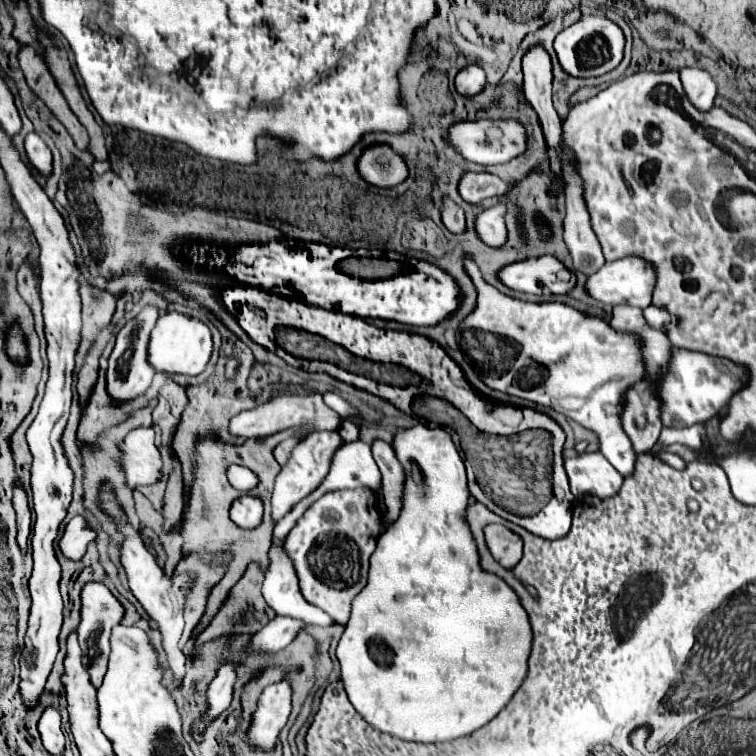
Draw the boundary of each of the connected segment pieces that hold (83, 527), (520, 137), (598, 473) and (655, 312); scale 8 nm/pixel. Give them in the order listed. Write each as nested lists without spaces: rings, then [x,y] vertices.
[[[76,515],[66,525],[64,537],[60,539],[60,549],[68,559],[80,561],[86,553],[86,547],[96,539],[96,535],[98,535],[98,531],[88,525],[86,517]]]
[[[500,119],[500,121],[460,121],[448,127],[446,131],[448,145],[466,161],[478,163],[478,165],[496,165],[506,163],[508,159],[520,155],[526,149],[526,133],[524,127],[514,119]]]
[[[584,453],[578,457],[564,459],[570,491],[580,497],[584,493],[596,497],[610,497],[623,484],[623,477],[600,453]]]
[[[650,305],[648,309],[644,309],[644,317],[646,317],[650,327],[656,327],[660,331],[666,331],[668,325],[672,323],[672,315],[668,315],[668,311],[664,311],[662,307],[652,307]]]

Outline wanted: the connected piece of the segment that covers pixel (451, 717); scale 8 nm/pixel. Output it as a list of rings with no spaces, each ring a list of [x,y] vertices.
[[[416,425],[412,429],[400,429],[398,435],[394,437],[394,449],[396,449],[400,463],[404,463],[404,471],[406,471],[404,511],[400,519],[392,523],[390,527],[386,527],[378,539],[378,547],[370,559],[368,585],[352,601],[352,615],[338,643],[336,655],[342,667],[342,681],[344,681],[348,699],[372,727],[384,733],[390,733],[398,739],[404,739],[404,741],[416,741],[416,743],[452,741],[452,739],[470,735],[472,731],[484,727],[506,707],[508,699],[512,699],[516,687],[520,687],[524,673],[528,671],[528,651],[532,645],[532,631],[528,629],[528,617],[524,615],[524,609],[520,607],[520,601],[516,599],[516,593],[500,577],[480,571],[476,545],[472,543],[472,535],[468,531],[468,525],[464,523],[464,511],[470,499],[470,493],[466,487],[466,467],[458,449],[452,443],[450,433],[444,431],[442,427],[428,429],[424,425]]]

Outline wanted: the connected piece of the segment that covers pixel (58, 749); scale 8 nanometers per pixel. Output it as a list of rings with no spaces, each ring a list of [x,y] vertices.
[[[46,707],[40,721],[38,721],[38,731],[42,735],[44,747],[52,755],[62,755],[64,753],[64,733],[60,727],[60,711],[56,707]]]

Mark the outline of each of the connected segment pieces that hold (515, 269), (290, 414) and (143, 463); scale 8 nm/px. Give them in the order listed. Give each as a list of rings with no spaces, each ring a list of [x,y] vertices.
[[[536,257],[510,263],[498,271],[498,279],[512,291],[530,295],[564,295],[576,285],[570,273],[556,257]]]
[[[282,393],[282,395],[274,395],[268,403],[258,405],[250,411],[242,411],[240,415],[232,417],[228,423],[228,431],[234,437],[264,437],[264,435],[274,435],[286,429],[298,429],[298,435],[308,435],[312,431],[336,431],[340,427],[340,415],[336,411],[332,411],[322,395],[318,393],[310,393],[310,395],[292,395],[292,393]]]
[[[140,427],[122,443],[128,485],[154,485],[162,479],[160,449],[154,445],[154,429]]]

